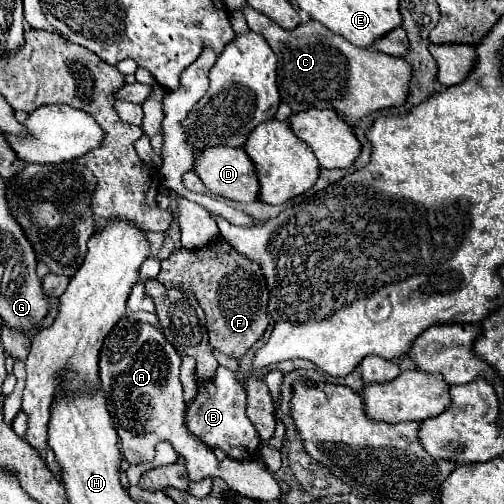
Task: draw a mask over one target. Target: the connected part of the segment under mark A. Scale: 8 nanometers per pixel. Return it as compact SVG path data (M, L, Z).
M126 316L118 320L112 332L104 338L100 352L100 380L108 412L120 434L122 454L130 464L152 462L154 446L160 440L168 440L174 450L186 458L186 469L192 482L220 476L232 490L240 492L242 496L256 500L280 498L280 488L274 480L274 474L268 472L262 460L236 462L226 458L226 462L218 462L214 452L188 432L184 422L186 404L180 382L180 356L164 338L162 330L146 322L130 320Z

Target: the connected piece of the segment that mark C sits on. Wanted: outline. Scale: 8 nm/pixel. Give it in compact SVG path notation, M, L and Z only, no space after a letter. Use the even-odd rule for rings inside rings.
M244 6L242 14L246 18L246 24L250 26L252 32L262 34L264 40L272 46L274 54L278 56L278 90L282 96L282 102L286 102L292 112L304 112L310 108L330 108L338 112L338 116L348 122L350 126L358 124L364 116L382 110L382 108L398 108L404 106L408 98L408 88L412 80L412 68L404 58L394 58L388 54L382 54L372 48L358 48L344 40L342 36L332 34L328 28L320 26L316 20L308 20L300 24L294 30L282 30L278 24L274 24L270 18L254 10L252 6Z

